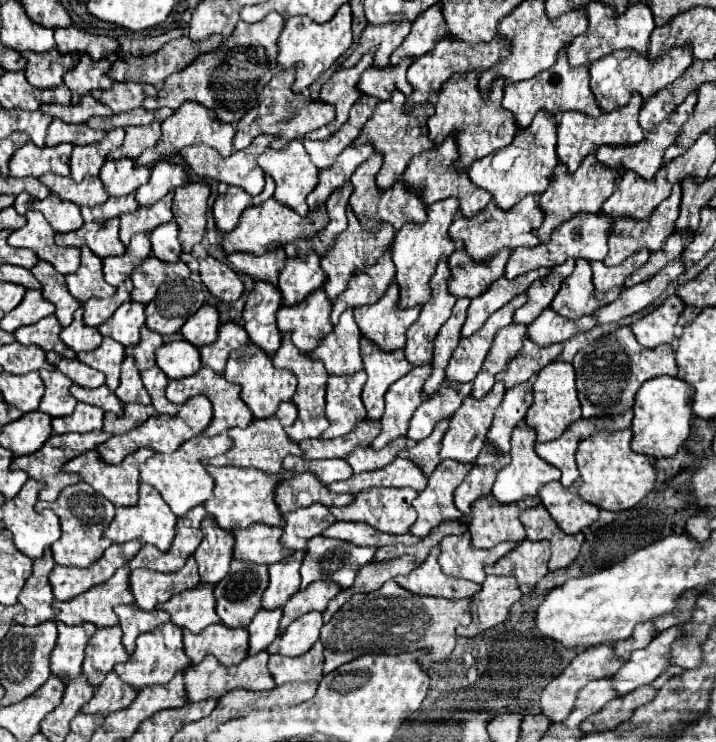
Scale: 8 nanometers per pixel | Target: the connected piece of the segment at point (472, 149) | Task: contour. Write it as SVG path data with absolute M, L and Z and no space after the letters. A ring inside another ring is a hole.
M458 73L458 77L450 77L446 85L442 85L438 93L438 103L436 103L436 113L428 119L428 129L430 129L430 139L440 145L452 131L458 131L456 143L460 151L460 159L456 161L458 169L470 167L476 159L486 157L506 145L514 139L518 127L514 125L514 117L510 117L510 111L502 109L502 97L504 97L504 85L502 77L498 81L490 83L490 97L482 97L482 91L478 89L478 77L480 73Z

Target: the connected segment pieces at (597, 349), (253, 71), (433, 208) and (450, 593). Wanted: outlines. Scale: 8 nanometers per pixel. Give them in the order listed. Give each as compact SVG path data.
M618 327L616 331L584 345L574 361L578 399L582 403L582 417L614 417L634 405L638 387L658 375L676 375L676 357L672 345L660 345L654 349L642 347L630 327Z
M268 13L258 23L240 21L234 33L218 47L218 51L198 55L186 69L170 75L164 81L162 89L158 91L158 105L176 111L184 101L198 101L212 109L224 123L240 121L244 113L256 105L258 95L266 85L266 73L270 81L278 71L276 41L284 29L284 23L286 21L280 17L280 13Z
M458 199L438 201L428 207L428 219L422 225L406 225L402 227L392 243L392 261L396 265L396 281L400 285L400 307L408 309L414 305L424 305L430 299L430 277L442 255L450 255L456 251L454 241L448 237L448 225L454 221L458 213Z
M434 547L428 559L414 569L406 577L396 577L396 581L412 593L418 595L432 595L432 597L446 597L446 599L464 599L478 593L480 585L472 581L458 581L456 577L446 577L438 565L440 549Z

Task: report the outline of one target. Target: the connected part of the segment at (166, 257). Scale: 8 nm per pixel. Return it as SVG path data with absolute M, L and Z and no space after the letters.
M174 221L154 229L150 239L152 239L152 253L158 259L162 259L162 261L178 261L178 257L182 253L178 231L180 229L178 229L178 225Z

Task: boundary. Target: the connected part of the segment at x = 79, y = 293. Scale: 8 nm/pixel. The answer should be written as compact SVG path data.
M82 247L82 263L76 273L66 277L70 293L80 301L88 301L90 297L110 297L116 287L108 285L102 275L102 259L94 257L90 249Z

